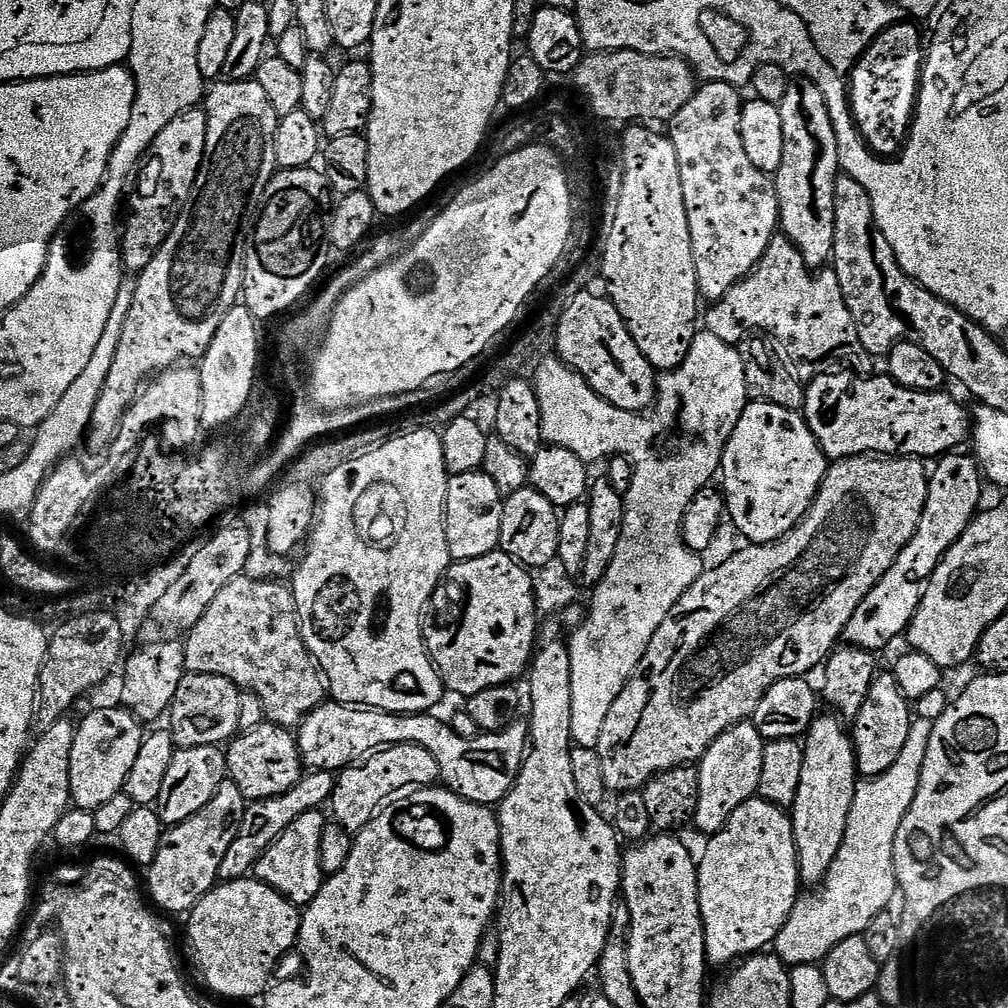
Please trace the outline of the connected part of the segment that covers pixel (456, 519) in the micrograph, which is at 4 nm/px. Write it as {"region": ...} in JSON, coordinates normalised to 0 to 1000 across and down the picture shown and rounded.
{"region":[[[479,466],[459,468],[453,472],[445,471],[440,521],[442,538],[449,557],[469,556],[495,545],[499,501],[494,482]]]}

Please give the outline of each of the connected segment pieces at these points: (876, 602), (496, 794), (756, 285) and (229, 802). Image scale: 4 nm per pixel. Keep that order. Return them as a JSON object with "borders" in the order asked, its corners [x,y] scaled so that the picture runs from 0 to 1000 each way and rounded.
{"borders":[[[[954,448],[935,452],[922,471],[919,502],[900,542],[883,565],[869,578],[844,610],[837,625],[838,636],[849,643],[872,647],[900,624],[914,597],[917,582],[942,542],[957,528],[971,505],[974,470],[971,459]]],[[[322,696],[303,709],[292,729],[299,759],[310,766],[330,768],[346,762],[378,742],[384,742],[386,738],[414,738],[419,740],[419,744],[427,744],[427,748],[431,748],[437,774],[442,776],[445,786],[471,798],[492,800],[508,782],[522,749],[522,739],[526,734],[523,725],[512,725],[476,728],[473,734],[463,734],[455,730],[442,715],[436,714],[433,708],[394,708],[379,706],[376,702]]],[[[777,232],[767,234],[754,261],[707,302],[701,328],[729,342],[740,327],[749,327],[765,336],[778,360],[787,367],[831,348],[847,333],[843,308],[828,269],[807,269]]],[[[220,777],[216,780],[212,792],[208,792],[206,799],[200,804],[196,804],[196,808],[185,812],[180,817],[170,818],[160,828],[157,847],[153,851],[153,855],[146,858],[145,861],[145,865],[147,865],[147,885],[151,888],[151,893],[157,900],[164,901],[167,905],[189,906],[192,898],[214,880],[218,873],[220,851],[224,851],[224,843],[228,843],[232,831],[238,825],[243,801],[244,795],[240,784],[236,784],[233,780],[227,780],[225,777]]]]}

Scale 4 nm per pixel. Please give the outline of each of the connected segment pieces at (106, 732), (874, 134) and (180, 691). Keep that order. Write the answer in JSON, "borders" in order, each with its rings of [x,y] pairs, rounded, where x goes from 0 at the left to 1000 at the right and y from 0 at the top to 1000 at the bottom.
{"borders":[[[[95,702],[79,718],[75,731],[70,731],[67,739],[68,746],[68,784],[70,797],[76,803],[94,804],[101,796],[109,796],[117,787],[124,785],[127,769],[133,760],[133,752],[137,752],[137,744],[141,740],[145,726],[140,715],[136,714],[126,702]]],[[[873,34],[853,57],[843,74],[845,93],[842,108],[854,138],[875,157],[888,156],[900,140],[908,112],[912,83],[907,79],[889,79],[889,44]]],[[[199,667],[184,670],[176,681],[169,699],[169,725],[172,735],[179,742],[195,742],[205,738],[218,740],[229,735],[239,721],[238,690],[239,684],[235,683],[232,677],[219,671]]]]}

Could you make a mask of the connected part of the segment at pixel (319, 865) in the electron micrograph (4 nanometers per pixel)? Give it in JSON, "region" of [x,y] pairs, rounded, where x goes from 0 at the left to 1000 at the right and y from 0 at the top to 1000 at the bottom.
{"region":[[[311,804],[292,812],[292,815],[284,819],[284,823],[263,843],[252,860],[253,872],[276,883],[276,887],[295,899],[306,898],[317,886],[317,880],[323,872],[321,857],[317,854],[317,836],[321,833],[319,807],[320,805]]]}

